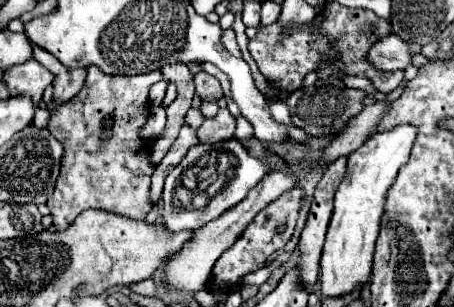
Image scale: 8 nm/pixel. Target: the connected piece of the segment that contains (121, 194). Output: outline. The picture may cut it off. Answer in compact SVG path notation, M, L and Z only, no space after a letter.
M90 65L80 93L52 111L48 129L64 147L56 189L48 199L56 231L64 231L90 207L128 215L132 219L144 219L148 215L152 209L150 177L154 167L148 159L150 143L140 139L140 129L150 115L148 89L160 79L160 71L124 77L108 75L96 65Z

